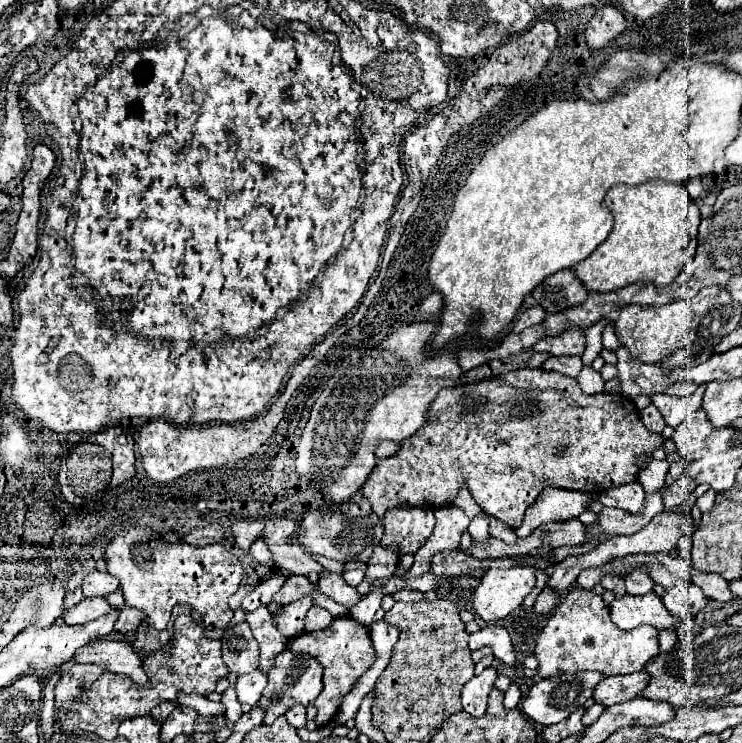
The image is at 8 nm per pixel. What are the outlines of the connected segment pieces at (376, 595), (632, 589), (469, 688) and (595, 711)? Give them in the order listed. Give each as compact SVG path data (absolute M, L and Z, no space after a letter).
M374 588L372 594L368 594L366 598L360 600L360 604L356 604L352 610L350 610L350 616L358 622L362 622L364 626L370 626L372 620L374 620L374 614L376 610L380 608L380 600L384 598L384 594L380 592L380 588Z
M634 570L632 574L626 576L628 594L646 594L646 592L652 592L652 588L654 588L654 580L642 570Z
M486 668L480 676L474 676L472 680L468 680L464 684L464 688L462 688L464 712L468 712L474 718L484 716L486 700L488 700L488 694L490 694L496 678L498 678L498 672L494 668Z
M592 704L592 706L584 712L584 716L582 716L582 724L584 724L584 726L594 724L594 722L598 720L598 716L600 716L604 710L606 710L606 708L600 708L600 704Z

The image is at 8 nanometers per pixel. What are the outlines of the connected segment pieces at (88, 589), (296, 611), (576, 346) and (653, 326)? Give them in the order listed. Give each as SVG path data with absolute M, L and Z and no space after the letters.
M90 572L84 580L84 596L88 598L88 594L110 594L114 590L120 588L120 580L108 572Z
M306 594L304 598L282 606L282 610L278 610L276 614L272 614L276 628L286 636L286 638L294 638L298 634L304 632L304 616L306 612L314 606L314 598L310 594Z
M570 328L560 336L542 338L538 346L540 352L546 352L550 356L582 356L586 348L586 338L580 328Z
M676 300L673 303L664 304L664 306L632 304L618 314L618 318L614 322L614 330L616 330L620 344L626 346L632 356L636 356L638 360L644 360L648 364L656 364L664 356L668 356L674 350L684 346L684 340L688 338L688 312L692 312L692 310L690 310L688 302L684 302L684 300Z

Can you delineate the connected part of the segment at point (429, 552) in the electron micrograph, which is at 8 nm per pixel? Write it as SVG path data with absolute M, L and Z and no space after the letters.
M444 506L434 510L436 514L436 526L432 536L426 540L426 544L416 552L414 566L406 572L410 578L416 578L424 572L428 572L432 564L432 556L442 550L454 550L460 544L460 536L468 528L470 519L462 508L458 506Z

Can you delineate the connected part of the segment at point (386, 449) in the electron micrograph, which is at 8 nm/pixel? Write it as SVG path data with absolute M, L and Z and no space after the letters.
M384 440L384 442L380 442L380 444L378 444L378 448L376 448L374 456L376 456L376 460L380 460L380 458L388 458L388 456L396 454L396 452L398 452L398 448L400 448L400 442Z

